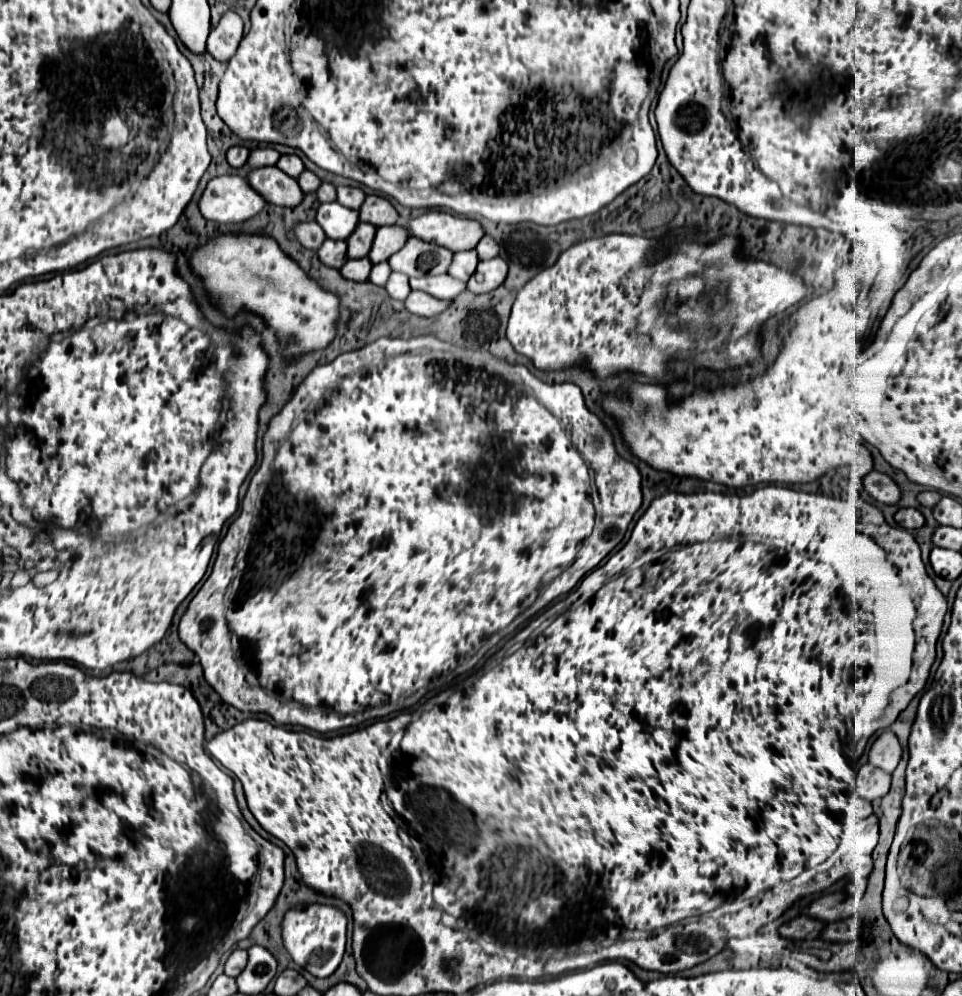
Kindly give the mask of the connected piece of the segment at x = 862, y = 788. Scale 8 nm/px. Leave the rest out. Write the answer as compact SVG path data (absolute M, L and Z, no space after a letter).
M863 765L859 769L859 775L857 775L857 795L867 799L867 801L873 801L873 799L879 799L883 797L891 787L891 775L873 767L873 765Z

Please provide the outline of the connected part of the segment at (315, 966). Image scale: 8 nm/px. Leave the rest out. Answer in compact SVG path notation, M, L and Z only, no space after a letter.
M323 903L293 907L281 921L281 937L287 953L299 967L309 971L313 977L329 977L335 973L345 953L347 915L341 909Z

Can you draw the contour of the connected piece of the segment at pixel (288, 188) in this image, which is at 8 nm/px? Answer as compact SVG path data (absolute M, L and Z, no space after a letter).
M277 167L251 169L251 173L247 175L247 181L263 199L267 199L267 203L273 203L273 205L295 207L303 199L303 193L297 181L285 175Z

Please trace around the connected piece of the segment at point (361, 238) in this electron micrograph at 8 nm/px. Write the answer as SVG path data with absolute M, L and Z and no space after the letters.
M359 223L355 227L355 231L349 235L347 239L347 257L349 259L359 259L359 257L367 257L373 237L375 237L375 227L369 223Z

